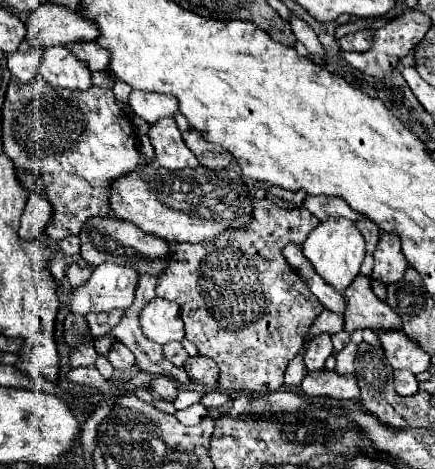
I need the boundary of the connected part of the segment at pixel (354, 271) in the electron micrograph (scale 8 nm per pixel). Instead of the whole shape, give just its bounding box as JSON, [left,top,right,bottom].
[303,219,365,293]

